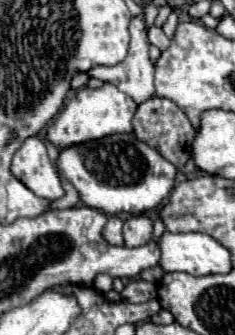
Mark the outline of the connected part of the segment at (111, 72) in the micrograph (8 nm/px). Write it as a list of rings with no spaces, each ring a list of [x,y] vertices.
[[[136,16],[130,22],[130,50],[124,62],[116,66],[94,66],[86,74],[102,82],[118,86],[136,104],[154,98],[154,64],[148,56],[148,36],[144,16]]]

